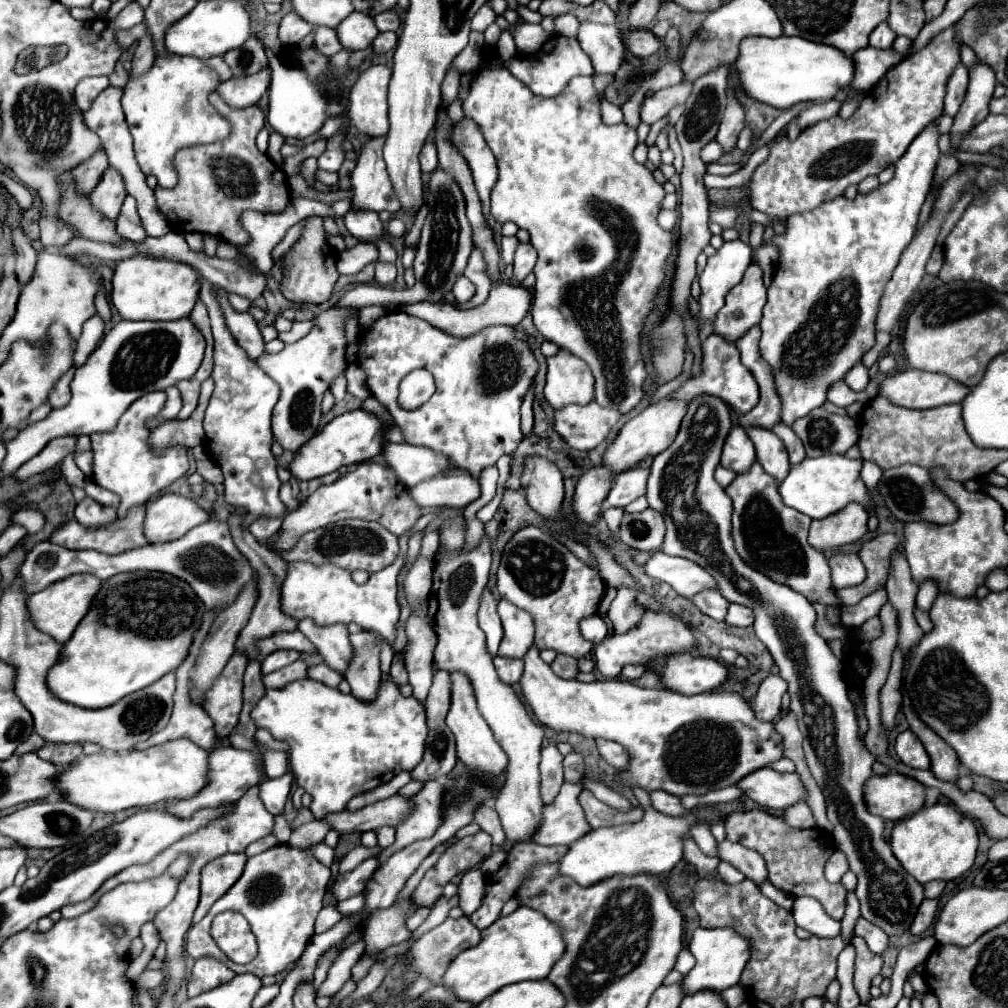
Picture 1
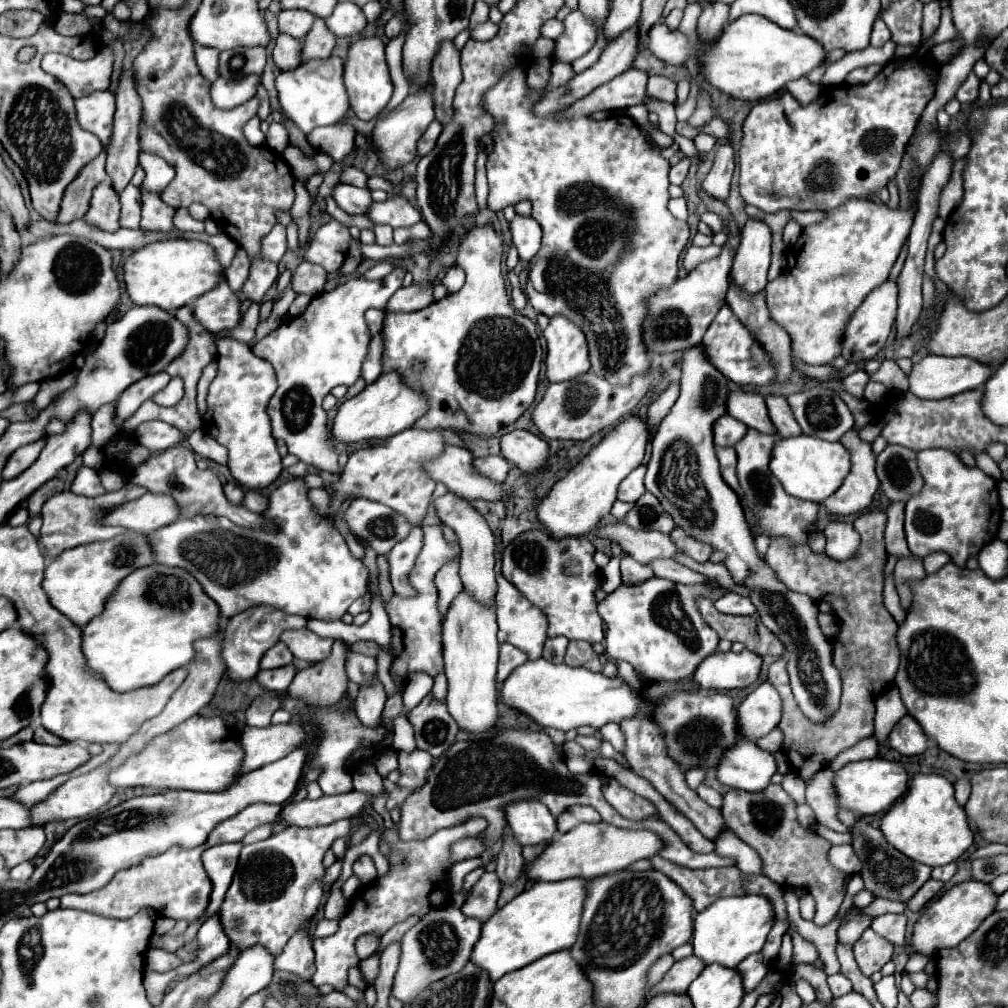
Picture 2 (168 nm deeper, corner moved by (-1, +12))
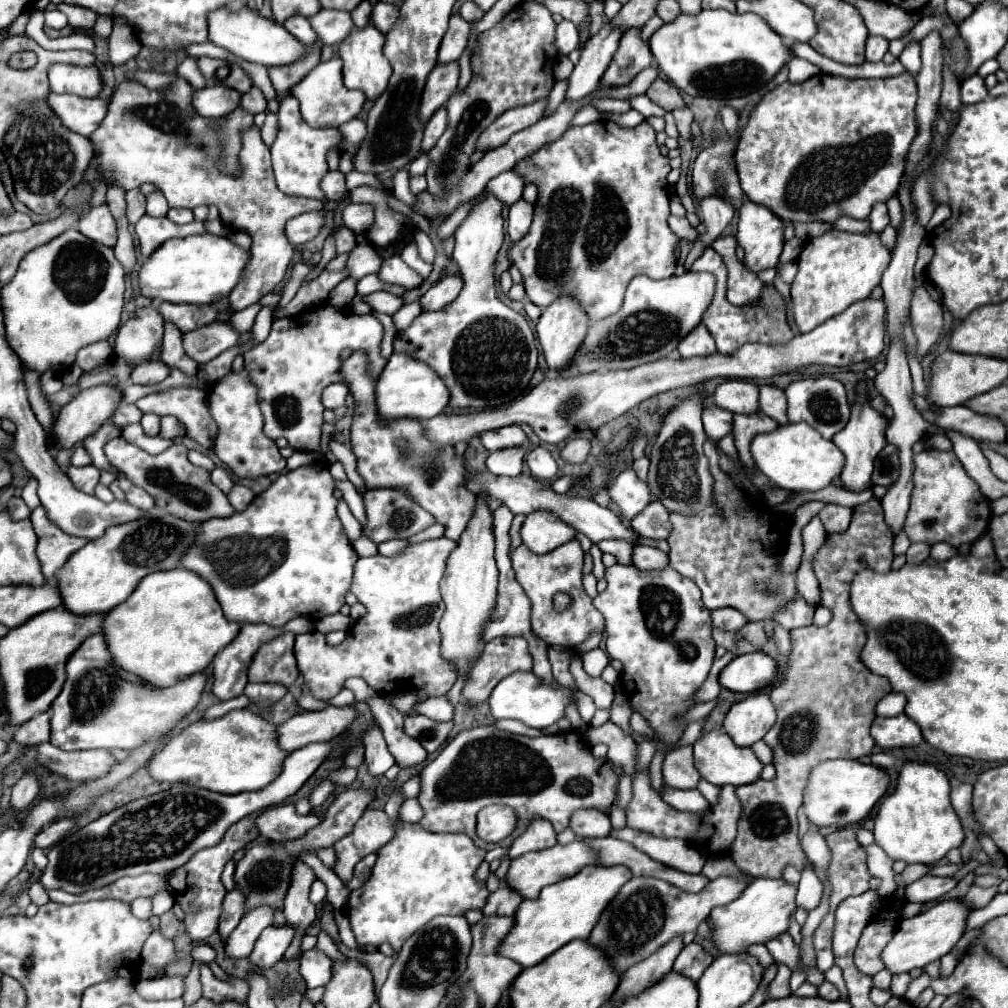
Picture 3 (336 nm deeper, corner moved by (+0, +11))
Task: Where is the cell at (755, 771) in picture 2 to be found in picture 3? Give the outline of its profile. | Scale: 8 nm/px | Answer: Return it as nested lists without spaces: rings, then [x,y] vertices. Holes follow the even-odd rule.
[[[705,731],[701,733],[701,737],[693,743],[693,763],[695,763],[695,769],[699,771],[699,775],[703,779],[707,779],[709,783],[713,785],[747,785],[747,783],[753,783],[759,779],[761,775],[761,769],[763,769],[763,763],[755,757],[755,753],[749,749],[749,747],[737,747],[731,737],[723,731]]]

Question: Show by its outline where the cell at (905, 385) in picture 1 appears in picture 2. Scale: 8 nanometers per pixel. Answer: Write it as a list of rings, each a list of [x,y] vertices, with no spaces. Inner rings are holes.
[[[924,356],[920,362],[916,362],[908,374],[908,390],[924,400],[940,400],[954,394],[960,394],[964,390],[974,390],[988,380],[992,370],[980,362],[968,360],[968,358],[944,358],[944,356]]]

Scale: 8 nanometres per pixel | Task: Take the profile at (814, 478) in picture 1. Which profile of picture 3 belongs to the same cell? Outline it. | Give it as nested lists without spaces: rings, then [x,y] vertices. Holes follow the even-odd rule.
[[[805,421],[779,425],[771,433],[755,435],[751,441],[751,455],[755,467],[765,477],[769,477],[771,483],[789,491],[819,491],[827,487],[841,473],[843,467],[843,453],[833,445],[833,441],[823,439]]]

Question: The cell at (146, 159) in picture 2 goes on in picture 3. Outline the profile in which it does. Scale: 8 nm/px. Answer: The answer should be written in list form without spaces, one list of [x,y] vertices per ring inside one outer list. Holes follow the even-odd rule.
[[[155,191],[155,193],[151,193],[147,197],[147,215],[151,215],[151,217],[165,217],[167,211],[169,211],[169,207],[167,207],[167,201],[165,201],[163,193]]]

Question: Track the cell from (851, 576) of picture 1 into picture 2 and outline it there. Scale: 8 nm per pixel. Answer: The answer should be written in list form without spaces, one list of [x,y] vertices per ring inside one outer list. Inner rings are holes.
[[[840,520],[830,522],[824,528],[824,536],[826,536],[826,554],[832,560],[844,562],[856,556],[860,546],[860,536],[852,524],[846,524]]]

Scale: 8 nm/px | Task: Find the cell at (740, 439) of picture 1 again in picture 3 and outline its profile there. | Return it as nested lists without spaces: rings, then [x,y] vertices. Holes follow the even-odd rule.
[[[713,401],[705,403],[705,407],[703,407],[703,425],[705,425],[705,433],[707,433],[709,439],[719,441],[721,437],[729,435],[733,431],[731,421],[733,421],[731,411],[717,407]]]

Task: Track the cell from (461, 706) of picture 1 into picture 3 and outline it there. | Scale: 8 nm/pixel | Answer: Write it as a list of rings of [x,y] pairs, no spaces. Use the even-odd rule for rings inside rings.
[[[477,495],[475,513],[467,523],[467,529],[463,531],[461,539],[457,541],[457,547],[449,553],[447,569],[441,579],[441,595],[447,605],[439,625],[441,637],[443,637],[443,643],[441,643],[443,657],[453,661],[459,673],[465,673],[465,675],[481,653],[479,629],[483,627],[483,621],[487,621],[487,617],[491,615],[491,609],[495,607],[497,567],[495,567],[493,549],[495,549],[493,513],[489,507],[489,497]]]

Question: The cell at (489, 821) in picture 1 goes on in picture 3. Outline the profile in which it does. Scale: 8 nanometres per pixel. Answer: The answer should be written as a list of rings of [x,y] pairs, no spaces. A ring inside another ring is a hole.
[[[499,887],[487,899],[487,905],[483,909],[483,915],[507,915],[507,917],[511,917],[517,911],[519,901],[523,901],[523,899],[513,889]]]

